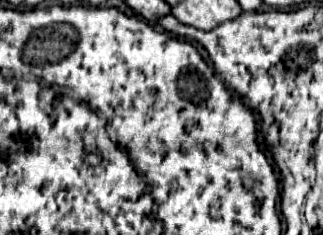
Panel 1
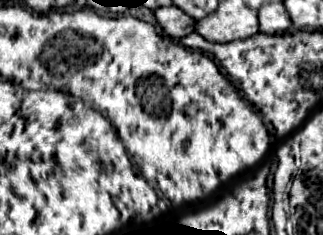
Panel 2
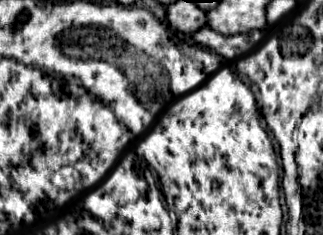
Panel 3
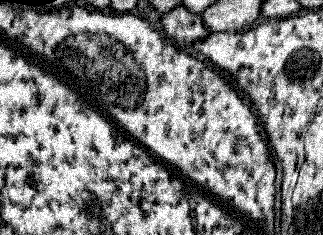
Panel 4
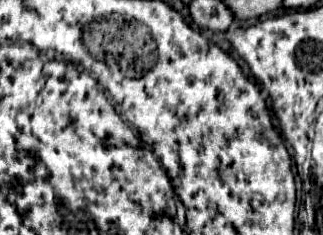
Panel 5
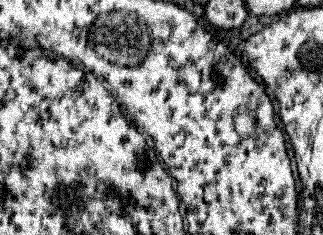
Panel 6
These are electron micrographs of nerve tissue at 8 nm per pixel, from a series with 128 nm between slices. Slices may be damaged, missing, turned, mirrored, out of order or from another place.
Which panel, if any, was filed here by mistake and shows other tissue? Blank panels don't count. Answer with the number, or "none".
none

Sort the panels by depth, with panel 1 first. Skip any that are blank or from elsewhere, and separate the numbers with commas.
1, 2, 3, 4, 5, 6

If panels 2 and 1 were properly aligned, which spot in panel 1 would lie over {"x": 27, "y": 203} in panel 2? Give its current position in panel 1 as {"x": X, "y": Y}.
{"x": 18, "y": 187}

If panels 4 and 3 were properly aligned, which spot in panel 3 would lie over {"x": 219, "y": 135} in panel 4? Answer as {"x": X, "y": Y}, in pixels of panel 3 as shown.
{"x": 222, "y": 110}

